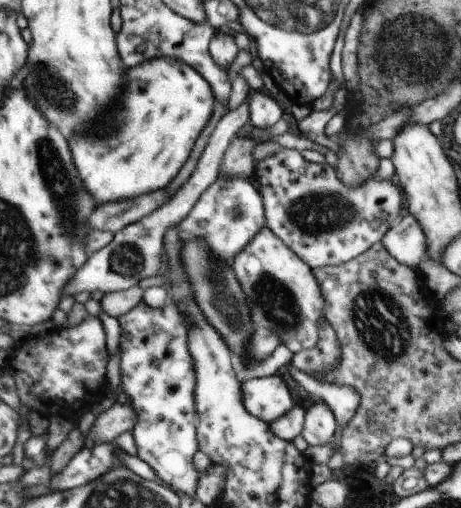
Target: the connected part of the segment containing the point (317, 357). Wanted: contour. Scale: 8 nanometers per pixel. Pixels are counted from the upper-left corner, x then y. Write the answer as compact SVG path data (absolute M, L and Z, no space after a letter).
M325 317L319 318L318 342L313 348L294 353L290 364L299 372L308 374L318 381L327 381L327 375L341 360L341 348L331 324Z

